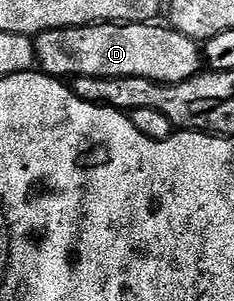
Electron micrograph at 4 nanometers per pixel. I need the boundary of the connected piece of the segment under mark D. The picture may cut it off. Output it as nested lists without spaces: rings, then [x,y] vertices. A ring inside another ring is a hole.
[[[91,23],[88,27],[66,27],[65,29],[49,29],[45,33],[34,36],[35,45],[35,62],[37,64],[38,70],[42,71],[45,75],[54,75],[56,77],[101,77],[102,79],[112,79],[113,77],[141,77],[142,79],[151,79],[154,83],[180,83],[186,79],[191,79],[193,76],[200,74],[201,68],[204,66],[203,57],[201,54],[201,47],[198,42],[189,37],[185,37],[181,33],[172,31],[170,26],[163,25],[163,27],[155,27],[159,25],[152,25],[151,23]]]

